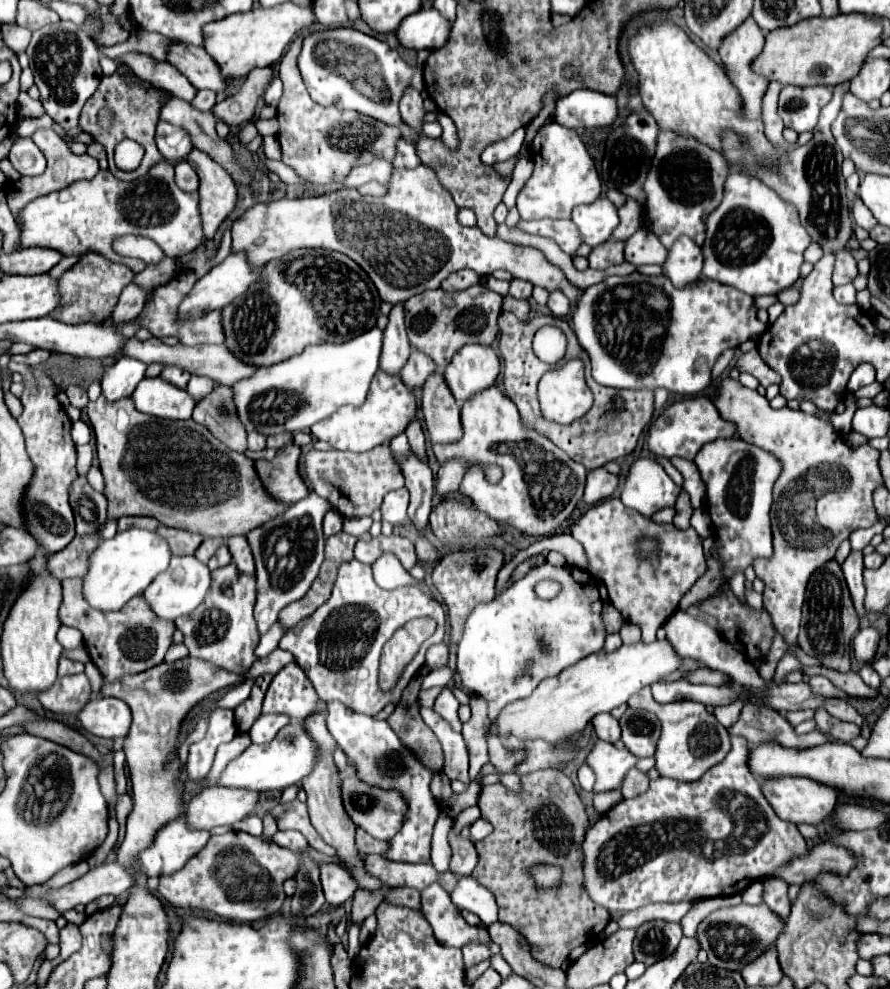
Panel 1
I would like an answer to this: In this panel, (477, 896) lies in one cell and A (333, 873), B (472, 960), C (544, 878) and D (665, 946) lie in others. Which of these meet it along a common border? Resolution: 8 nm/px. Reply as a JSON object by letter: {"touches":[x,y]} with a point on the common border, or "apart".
{"A":"apart","B":"apart","C":"apart","D":"apart"}

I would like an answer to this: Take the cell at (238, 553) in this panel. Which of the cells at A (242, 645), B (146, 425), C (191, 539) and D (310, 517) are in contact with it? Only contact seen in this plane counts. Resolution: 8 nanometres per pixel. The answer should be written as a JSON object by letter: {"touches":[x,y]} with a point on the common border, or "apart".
{"A":{"touches":[239,571]},"B":{"touches":[235,535]},"C":"apart","D":{"touches":[251,553]}}

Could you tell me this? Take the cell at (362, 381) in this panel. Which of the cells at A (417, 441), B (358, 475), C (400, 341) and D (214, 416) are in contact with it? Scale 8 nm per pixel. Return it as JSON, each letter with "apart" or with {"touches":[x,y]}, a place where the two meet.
{"A":"apart","B":"apart","C":{"touches":[381,350]},"D":{"touches":[236,410]}}

